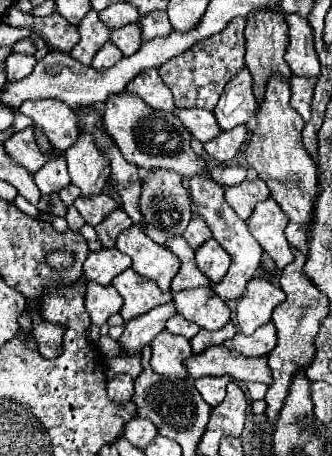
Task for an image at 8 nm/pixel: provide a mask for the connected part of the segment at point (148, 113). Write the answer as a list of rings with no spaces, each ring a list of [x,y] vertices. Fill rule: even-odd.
[[[123,91],[121,95],[111,95],[107,105],[105,105],[105,115],[103,123],[107,133],[113,137],[117,147],[121,149],[123,157],[145,169],[145,171],[157,171],[157,169],[167,169],[183,175],[185,179],[191,179],[195,175],[207,175],[215,183],[229,187],[229,185],[239,185],[245,181],[247,169],[243,167],[227,167],[227,165],[207,165],[207,161],[197,155],[191,147],[191,133],[183,127],[179,117],[173,113],[157,111],[149,107],[143,99],[137,95],[131,95],[129,91]]]

